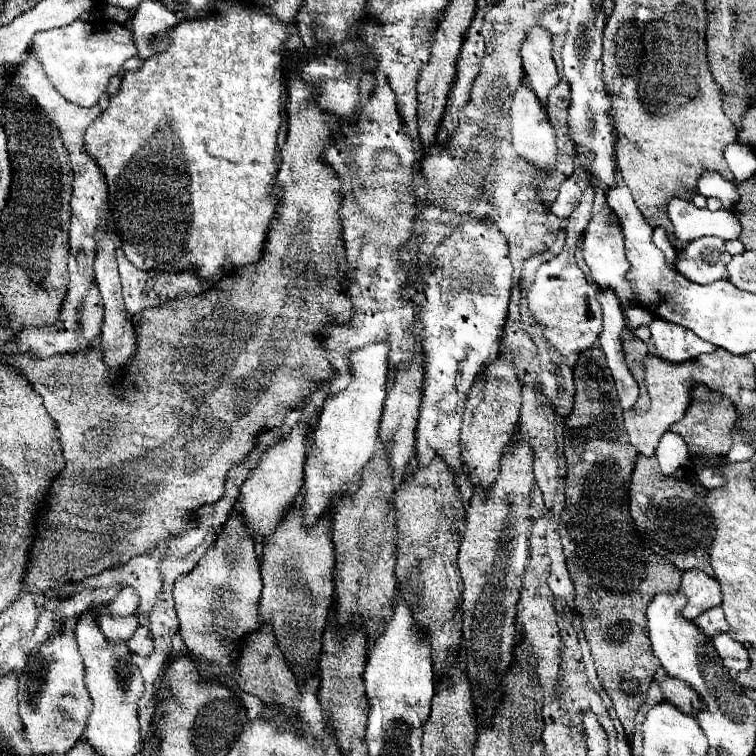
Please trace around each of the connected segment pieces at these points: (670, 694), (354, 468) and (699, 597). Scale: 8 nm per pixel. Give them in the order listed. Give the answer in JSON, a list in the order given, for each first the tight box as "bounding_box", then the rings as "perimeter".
[{"bounding_box":[660,677,702,715],"perimeter":[[[666,677],[660,685],[662,685],[662,689],[664,689],[666,701],[674,703],[682,713],[686,713],[686,715],[692,715],[692,713],[696,715],[696,713],[700,713],[702,701],[700,701],[698,693],[694,693],[694,689],[688,687],[686,681]]]},{"bounding_box":[304,343,388,525],"perimeter":[[[370,343],[350,353],[350,385],[334,395],[328,395],[318,419],[316,429],[312,431],[312,445],[308,445],[306,451],[306,467],[304,467],[304,525],[314,525],[318,517],[332,505],[336,495],[354,493],[360,483],[362,467],[370,461],[376,449],[378,441],[378,429],[380,429],[380,417],[384,399],[388,393],[388,343]]]},{"bounding_box":[680,569,722,619],"perimeter":[[[696,569],[684,573],[680,589],[688,595],[688,605],[684,607],[686,619],[696,619],[700,613],[704,613],[710,607],[720,605],[722,601],[718,581]]]}]

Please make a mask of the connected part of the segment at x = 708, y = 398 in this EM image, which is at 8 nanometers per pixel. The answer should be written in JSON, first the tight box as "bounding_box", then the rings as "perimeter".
{"bounding_box":[670,385,736,459],"perimeter":[[[696,385],[690,389],[692,393],[692,401],[684,413],[684,419],[674,423],[670,427],[672,433],[678,433],[686,445],[688,445],[688,453],[690,457],[698,457],[698,459],[710,459],[710,457],[724,457],[730,451],[730,443],[732,443],[732,427],[736,423],[736,407],[732,405],[730,399],[718,395],[712,389],[706,389],[704,385]]]}

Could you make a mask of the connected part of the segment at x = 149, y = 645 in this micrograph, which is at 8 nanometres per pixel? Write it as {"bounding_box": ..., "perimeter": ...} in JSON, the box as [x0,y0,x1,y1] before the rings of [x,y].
{"bounding_box":[128,627,154,655],"perimeter":[[[138,627],[134,631],[134,635],[128,639],[128,647],[132,653],[138,653],[138,655],[150,655],[154,651],[154,639],[152,639],[152,633],[148,627]]]}

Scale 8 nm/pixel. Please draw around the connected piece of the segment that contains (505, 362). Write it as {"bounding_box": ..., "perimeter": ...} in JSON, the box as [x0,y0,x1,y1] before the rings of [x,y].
{"bounding_box":[462,353,522,489],"perimeter":[[[498,353],[496,359],[482,367],[476,375],[470,393],[464,405],[464,423],[462,423],[462,461],[468,467],[470,483],[474,487],[488,489],[498,473],[500,473],[500,457],[504,447],[510,443],[514,435],[514,427],[518,421],[518,411],[522,405],[522,381],[518,379],[518,371],[514,359],[508,353]]]}

